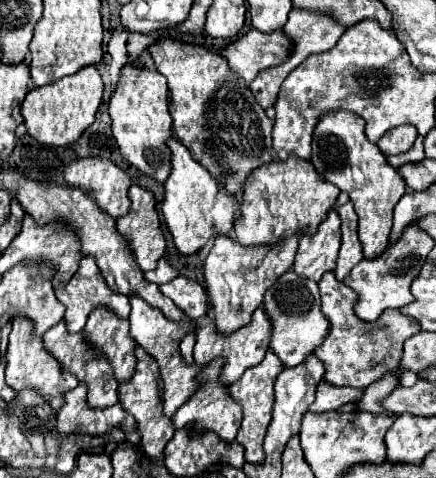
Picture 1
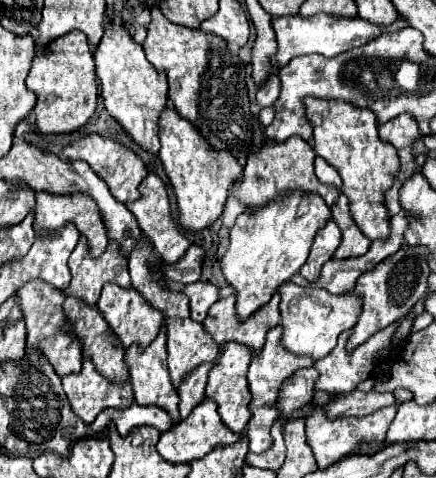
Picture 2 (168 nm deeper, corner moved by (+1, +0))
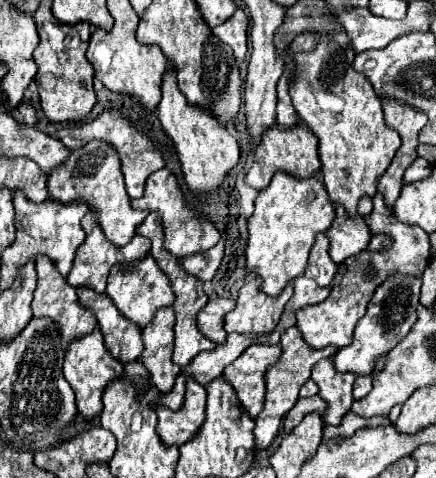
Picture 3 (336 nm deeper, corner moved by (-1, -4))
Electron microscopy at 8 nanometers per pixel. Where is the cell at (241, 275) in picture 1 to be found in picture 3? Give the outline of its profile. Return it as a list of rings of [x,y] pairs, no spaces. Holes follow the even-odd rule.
[[[276,174],[266,190],[256,198],[256,210],[248,218],[246,270],[254,272],[262,284],[260,290],[268,296],[280,296],[284,286],[304,274],[310,248],[318,232],[326,232],[334,220],[334,206],[328,200],[320,176],[296,180],[288,174]]]

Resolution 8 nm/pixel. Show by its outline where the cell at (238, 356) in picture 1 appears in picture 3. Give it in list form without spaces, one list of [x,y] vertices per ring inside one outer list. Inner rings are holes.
[[[260,280],[246,282],[236,300],[236,308],[224,316],[224,330],[228,334],[268,334],[276,328],[286,302],[292,296],[292,284],[288,284],[280,296],[270,298],[260,292]]]

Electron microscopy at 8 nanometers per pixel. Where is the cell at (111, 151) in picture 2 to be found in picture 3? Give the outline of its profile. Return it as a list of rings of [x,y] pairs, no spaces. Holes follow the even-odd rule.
[[[104,112],[104,114],[100,114],[96,120],[78,126],[78,128],[76,128],[76,134],[68,134],[66,130],[60,130],[60,132],[58,132],[58,140],[60,140],[68,150],[78,150],[78,148],[86,146],[90,140],[102,140],[102,142],[108,142],[110,146],[114,146],[114,150],[118,152],[120,162],[122,162],[122,174],[124,174],[126,192],[128,192],[128,196],[130,196],[132,200],[142,196],[146,178],[148,178],[152,172],[164,168],[162,154],[160,154],[158,148],[150,142],[150,138],[146,138],[142,130],[132,128],[130,122],[128,122],[124,116],[120,116],[118,112]]]

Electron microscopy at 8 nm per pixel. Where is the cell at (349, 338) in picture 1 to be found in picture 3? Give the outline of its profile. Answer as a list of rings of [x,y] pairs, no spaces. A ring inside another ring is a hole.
[[[334,356],[320,360],[312,368],[312,380],[318,384],[318,396],[328,402],[328,412],[324,414],[324,424],[340,424],[342,416],[350,410],[354,396],[352,384],[358,376],[352,372],[338,372],[334,368]]]

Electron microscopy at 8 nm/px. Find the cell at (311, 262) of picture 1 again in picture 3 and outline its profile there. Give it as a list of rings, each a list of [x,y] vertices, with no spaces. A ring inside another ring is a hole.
[[[326,234],[316,236],[316,244],[310,250],[308,266],[304,272],[304,276],[316,280],[320,286],[328,286],[332,282],[332,276],[336,274],[336,264],[332,262],[328,248],[330,248],[328,236]]]

